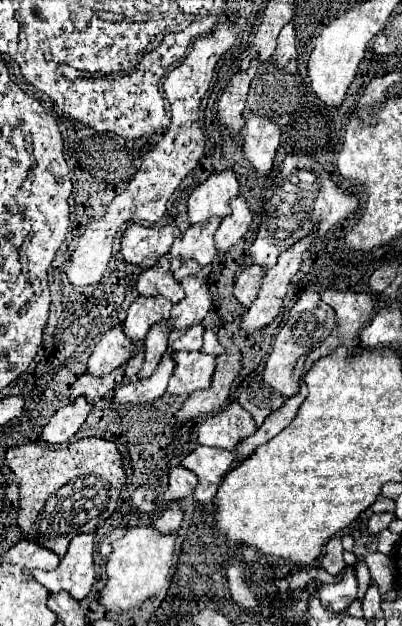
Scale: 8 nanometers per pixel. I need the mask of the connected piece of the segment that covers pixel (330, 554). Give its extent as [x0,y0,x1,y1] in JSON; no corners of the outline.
[319,538,345,576]

